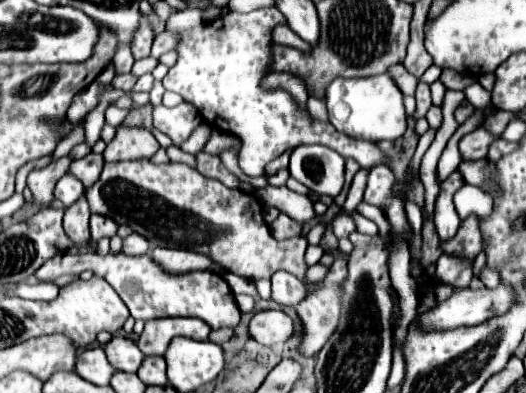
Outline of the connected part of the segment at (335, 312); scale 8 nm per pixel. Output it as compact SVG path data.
M336 257L334 263L328 267L328 273L326 277L316 283L316 291L312 289L304 301L298 303L298 315L304 323L304 339L302 339L302 345L300 345L300 353L302 355L314 355L320 351L320 347L328 341L328 337L332 335L332 331L336 329L336 323L338 323L338 317L340 317L340 281L344 279L346 275L346 259L342 257Z

